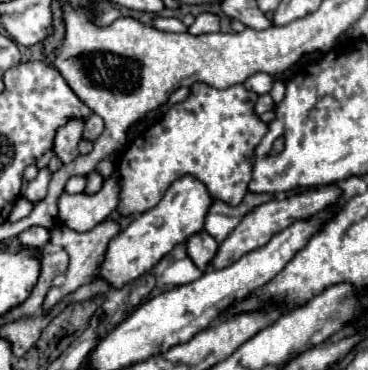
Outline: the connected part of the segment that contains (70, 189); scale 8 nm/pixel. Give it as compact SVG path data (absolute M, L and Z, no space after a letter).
M76 175L70 177L66 183L66 193L82 193L86 187L86 175Z

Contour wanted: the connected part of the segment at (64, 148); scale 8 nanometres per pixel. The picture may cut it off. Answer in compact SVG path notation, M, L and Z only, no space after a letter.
M70 119L66 125L62 125L56 131L54 137L54 151L62 163L70 163L76 159L78 153L78 143L82 141L82 129L84 129L84 119Z

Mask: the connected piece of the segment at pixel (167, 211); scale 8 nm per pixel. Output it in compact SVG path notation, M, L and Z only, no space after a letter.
M186 175L174 181L156 207L140 213L124 231L120 231L114 239L110 239L104 261L100 263L96 277L104 279L114 289L122 289L140 275L152 271L156 263L164 255L168 255L178 243L184 243L188 237L202 231L210 203L212 197L208 195L206 187L194 177Z

